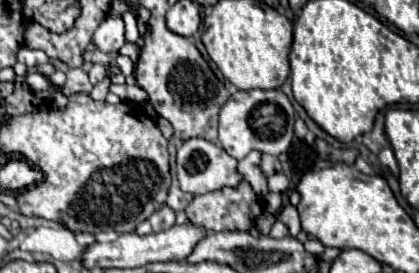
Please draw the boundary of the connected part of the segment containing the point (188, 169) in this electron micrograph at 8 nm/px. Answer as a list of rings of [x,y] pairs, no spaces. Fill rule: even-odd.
[[[189,138],[181,144],[181,148],[177,150],[175,170],[177,170],[177,180],[179,180],[181,190],[189,192],[193,196],[215,192],[215,190],[221,190],[225,186],[237,188],[243,180],[243,176],[237,170],[237,160],[231,158],[221,146],[217,146],[205,138]]]

